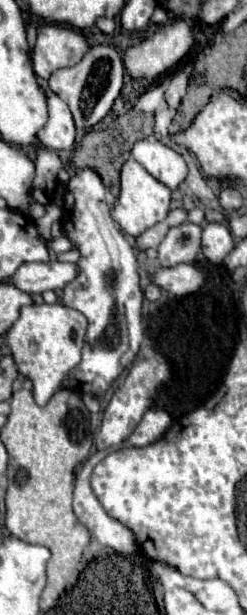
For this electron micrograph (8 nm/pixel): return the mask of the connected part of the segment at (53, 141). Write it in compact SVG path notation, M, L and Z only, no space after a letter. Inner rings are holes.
M55 93L47 95L47 107L49 107L49 121L39 133L41 145L55 149L55 151L73 149L75 125L73 125L73 117L69 113L69 107Z

